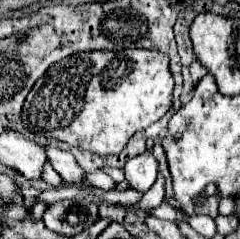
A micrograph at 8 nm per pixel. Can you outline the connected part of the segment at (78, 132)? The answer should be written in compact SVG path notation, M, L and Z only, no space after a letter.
M127 49L123 53L115 51L89 51L75 53L65 61L59 61L47 69L47 73L33 85L31 93L25 99L21 121L27 131L33 135L43 135L91 151L99 157L119 155L133 133L143 131L151 123L159 121L171 109L173 93L173 75L169 71L169 59L157 51Z

